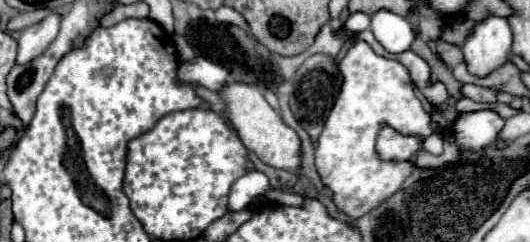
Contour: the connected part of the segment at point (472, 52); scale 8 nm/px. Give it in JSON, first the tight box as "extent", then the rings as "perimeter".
{"extent":[462,17,512,75],"perimeter":[[[490,17],[482,23],[476,23],[474,35],[466,39],[462,53],[464,63],[468,63],[468,71],[472,75],[490,75],[500,69],[510,55],[512,49],[512,29],[506,19]]]}

